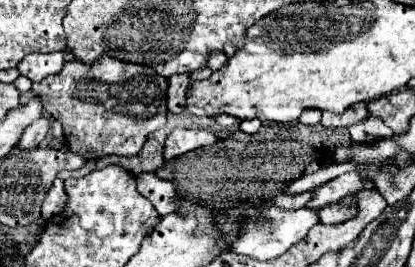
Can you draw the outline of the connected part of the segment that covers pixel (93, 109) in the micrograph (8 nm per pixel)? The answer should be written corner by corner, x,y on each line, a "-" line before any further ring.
102,56
94,64
84,64
80,60
66,62
60,74
52,74
42,82
32,84
32,94
40,96
46,112
62,124
70,152
76,152
86,160
102,158
106,154
136,156
148,134
166,124
166,90
168,80
158,76
150,66
122,62
112,56

